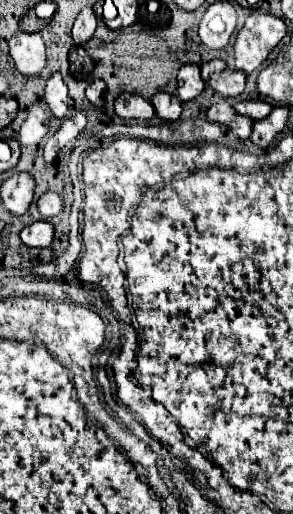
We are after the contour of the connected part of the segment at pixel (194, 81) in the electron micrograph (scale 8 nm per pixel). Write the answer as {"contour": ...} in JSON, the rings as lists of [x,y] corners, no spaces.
{"contour":[[[184,65],[178,71],[178,99],[190,101],[204,91],[204,81],[198,65]]]}

